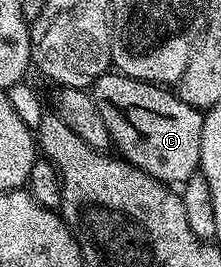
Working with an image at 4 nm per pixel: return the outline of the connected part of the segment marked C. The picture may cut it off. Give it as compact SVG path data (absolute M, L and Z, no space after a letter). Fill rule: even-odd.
M116 70L104 72L91 86L91 95L107 122L110 141L134 168L170 186L184 185L198 175L205 121L202 109L192 108L168 87L123 76Z

